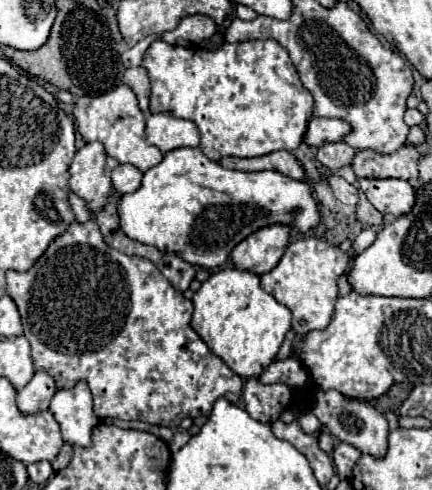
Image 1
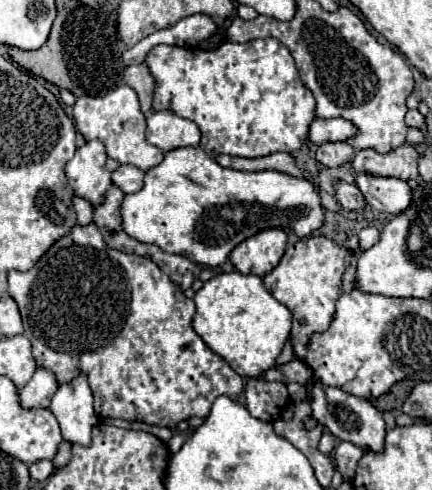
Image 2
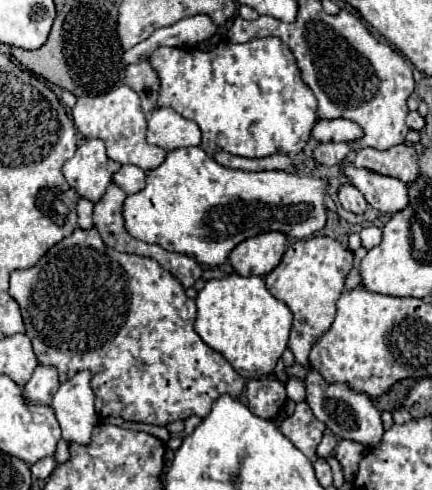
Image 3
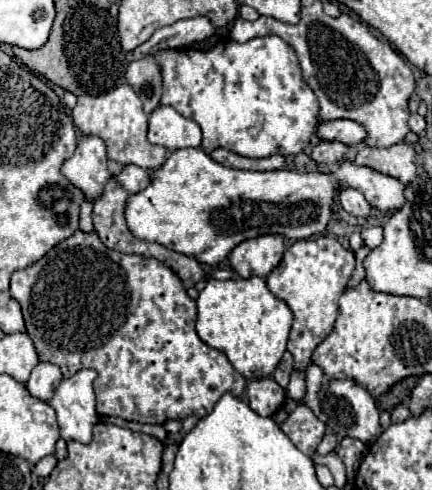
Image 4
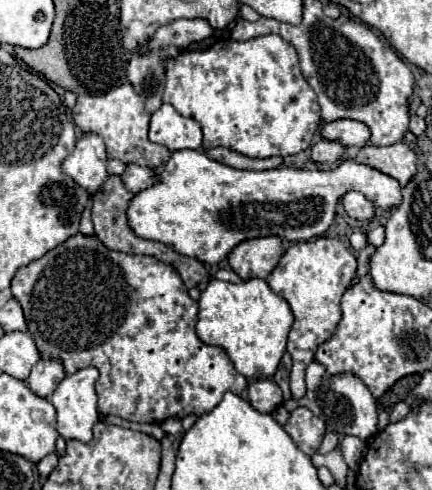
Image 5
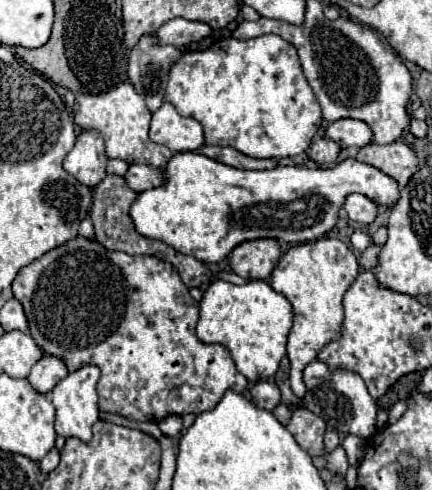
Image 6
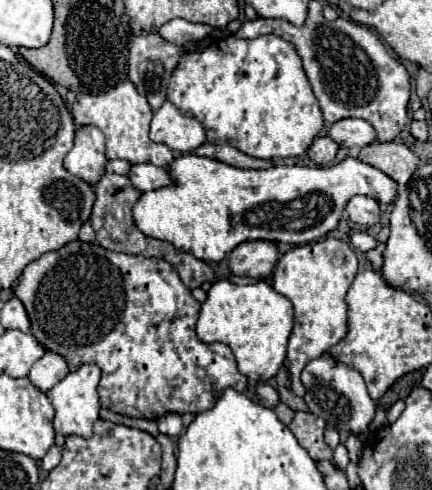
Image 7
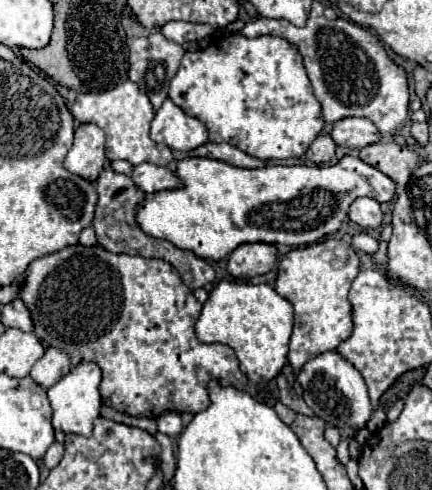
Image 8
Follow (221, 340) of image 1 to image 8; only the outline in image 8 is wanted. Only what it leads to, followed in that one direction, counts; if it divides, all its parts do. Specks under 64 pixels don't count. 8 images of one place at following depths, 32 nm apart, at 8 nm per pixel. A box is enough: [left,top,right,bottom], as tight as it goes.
[196,282,292,384]

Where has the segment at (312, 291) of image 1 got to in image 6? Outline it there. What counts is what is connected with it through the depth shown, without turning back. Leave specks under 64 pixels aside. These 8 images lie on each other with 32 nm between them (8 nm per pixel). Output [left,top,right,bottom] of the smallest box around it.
[270,238,358,398]

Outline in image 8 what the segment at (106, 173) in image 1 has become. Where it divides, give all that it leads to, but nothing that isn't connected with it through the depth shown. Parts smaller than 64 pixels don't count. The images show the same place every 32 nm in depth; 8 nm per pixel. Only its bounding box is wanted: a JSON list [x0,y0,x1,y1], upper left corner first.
[64,124,104,180]

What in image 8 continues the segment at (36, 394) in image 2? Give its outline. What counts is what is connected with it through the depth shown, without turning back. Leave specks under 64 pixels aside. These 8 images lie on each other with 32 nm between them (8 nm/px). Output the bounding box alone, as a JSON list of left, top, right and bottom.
[30,348,70,390]

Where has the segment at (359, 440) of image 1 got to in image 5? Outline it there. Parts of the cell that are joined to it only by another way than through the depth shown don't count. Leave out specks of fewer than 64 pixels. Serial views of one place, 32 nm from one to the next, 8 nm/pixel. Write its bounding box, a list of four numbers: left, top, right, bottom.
[298,362,378,440]

